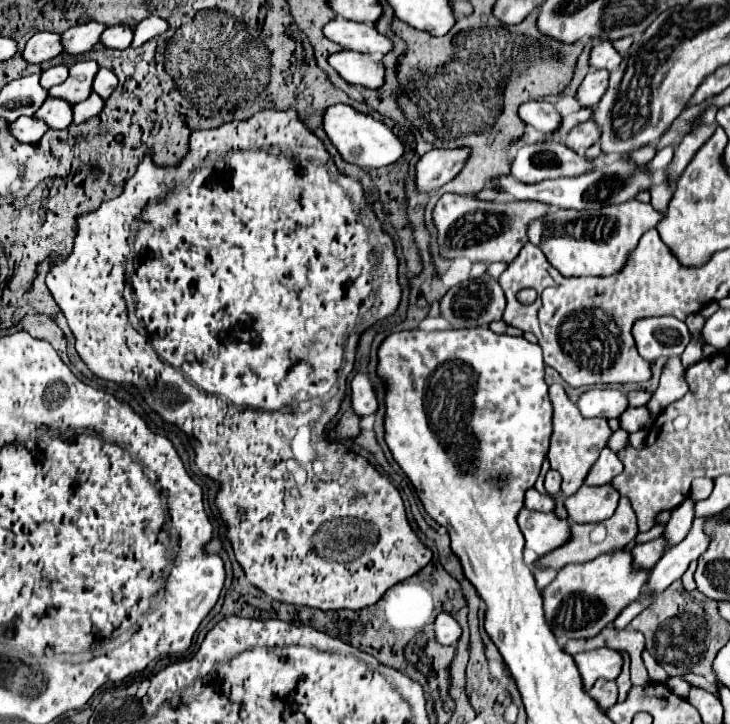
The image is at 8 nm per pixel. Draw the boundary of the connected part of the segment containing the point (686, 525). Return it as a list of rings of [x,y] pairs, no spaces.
[[[684,500],[678,508],[672,510],[670,524],[662,532],[662,538],[666,540],[666,550],[680,544],[684,540],[684,536],[688,534],[690,526],[692,526],[692,520],[694,520],[692,506],[694,506],[692,500]]]

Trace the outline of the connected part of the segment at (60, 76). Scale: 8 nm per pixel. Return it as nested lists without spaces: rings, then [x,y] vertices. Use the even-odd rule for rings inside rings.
[[[52,66],[52,68],[48,68],[48,70],[44,70],[40,74],[40,84],[42,84],[42,88],[48,90],[48,88],[52,88],[56,84],[62,84],[66,80],[66,76],[68,76],[66,66]]]

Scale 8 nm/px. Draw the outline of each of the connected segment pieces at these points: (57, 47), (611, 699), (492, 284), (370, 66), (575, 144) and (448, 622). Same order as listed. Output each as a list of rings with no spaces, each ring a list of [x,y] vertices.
[[[38,32],[34,34],[24,50],[22,50],[22,58],[30,64],[42,64],[46,60],[52,60],[54,56],[58,56],[62,52],[62,44],[60,44],[60,34],[54,32]]]
[[[598,680],[590,690],[588,694],[598,702],[600,708],[610,708],[616,700],[618,700],[618,688],[616,688],[616,682],[610,682],[610,680]]]
[[[480,276],[450,288],[440,300],[440,316],[448,320],[452,328],[474,328],[500,320],[504,306],[506,298],[498,280]]]
[[[338,50],[328,56],[328,64],[350,84],[360,84],[364,88],[380,88],[384,78],[384,68],[370,56],[354,50]]]
[[[586,120],[586,122],[574,126],[568,132],[564,144],[568,148],[574,148],[574,152],[584,152],[584,150],[588,150],[598,140],[598,136],[600,136],[600,130],[598,130],[596,122],[594,120]]]
[[[442,612],[442,614],[438,614],[436,616],[436,620],[434,620],[434,634],[436,634],[436,642],[440,642],[442,646],[450,646],[450,644],[456,644],[456,640],[460,638],[460,626],[458,626],[458,622],[450,616],[450,614],[446,614],[446,612]]]

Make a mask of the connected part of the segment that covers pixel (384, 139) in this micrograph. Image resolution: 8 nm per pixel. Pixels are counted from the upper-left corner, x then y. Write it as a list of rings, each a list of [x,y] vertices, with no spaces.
[[[334,104],[334,106],[326,108],[326,112],[322,114],[322,126],[324,126],[324,132],[330,138],[332,146],[340,152],[342,160],[356,164],[360,168],[388,166],[392,162],[396,162],[404,152],[400,138],[386,124],[382,124],[370,116],[364,116],[346,104]]]

